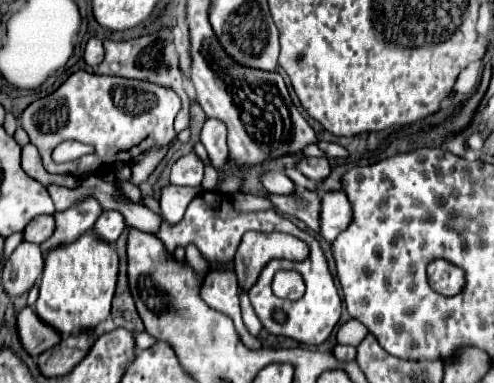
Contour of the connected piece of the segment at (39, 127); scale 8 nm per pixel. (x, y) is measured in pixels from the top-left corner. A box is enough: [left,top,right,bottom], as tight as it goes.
[19,71,181,177]

